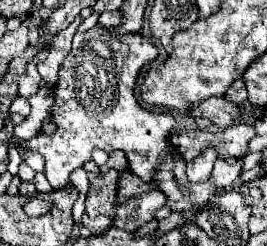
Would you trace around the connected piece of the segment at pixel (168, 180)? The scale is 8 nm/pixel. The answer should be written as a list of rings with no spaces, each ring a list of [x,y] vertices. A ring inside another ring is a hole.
[[[95,25],[93,29],[89,29],[85,33],[75,33],[73,49],[65,57],[65,61],[59,69],[59,81],[55,85],[55,103],[53,103],[53,109],[51,109],[51,117],[57,123],[57,129],[51,135],[47,135],[47,133],[35,135],[33,139],[25,141],[23,147],[43,155],[43,159],[45,159],[43,173],[55,189],[63,189],[69,183],[67,181],[69,175],[77,167],[83,167],[91,159],[91,153],[95,149],[103,149],[107,153],[111,153],[115,149],[123,149],[127,159],[131,161],[129,169],[135,175],[139,175],[143,181],[155,179],[159,183],[157,185],[159,191],[163,191],[167,195],[167,207],[171,207],[173,211],[185,211],[185,221],[193,223],[197,211],[215,195],[215,187],[229,187],[229,185],[235,183],[243,163],[237,161],[235,165],[229,165],[225,159],[217,159],[217,163],[213,167],[213,175],[211,175],[209,181],[205,181],[205,183],[189,183],[187,181],[185,161],[181,159],[181,155],[177,155],[177,153],[173,153],[173,149],[169,149],[169,141],[167,141],[167,137],[171,135],[173,125],[175,125],[173,115],[169,115],[169,113],[149,113],[137,103],[137,99],[133,95],[139,69],[145,63],[157,59],[157,55],[159,55],[157,47],[141,33],[123,35],[121,39],[117,39],[113,35],[113,29],[101,27],[101,25]]]

